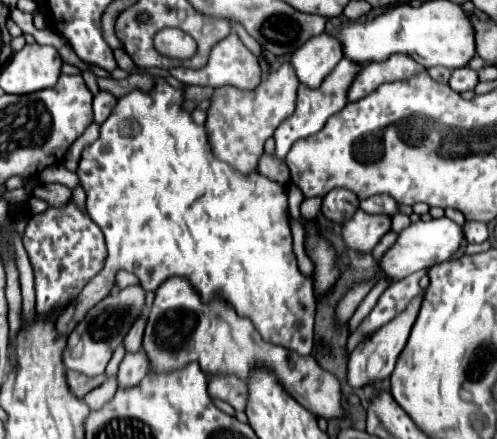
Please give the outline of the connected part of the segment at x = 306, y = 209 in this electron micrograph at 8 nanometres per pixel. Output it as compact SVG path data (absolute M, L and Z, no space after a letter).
M320 196L318 198L310 198L310 200L304 200L302 202L302 208L300 208L302 218L304 220L312 220L320 212L320 206L322 206L322 198Z

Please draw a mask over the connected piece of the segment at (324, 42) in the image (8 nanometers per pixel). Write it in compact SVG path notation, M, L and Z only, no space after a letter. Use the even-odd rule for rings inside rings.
M322 32L314 36L306 44L302 44L290 58L296 76L302 84L310 88L318 88L328 72L342 60L344 50L340 48L340 40L336 36Z

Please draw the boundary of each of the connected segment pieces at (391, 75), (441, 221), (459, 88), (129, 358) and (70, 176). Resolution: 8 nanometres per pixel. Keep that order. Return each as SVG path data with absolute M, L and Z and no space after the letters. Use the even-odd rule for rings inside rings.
M394 54L384 62L366 64L360 70L360 74L356 76L356 80L352 82L350 92L348 92L348 100L356 102L356 100L368 96L370 92L374 92L380 84L406 80L406 78L412 78L420 72L424 72L424 68L420 64L416 64L416 60L412 60L410 56L404 56L404 54Z
M442 216L432 220L418 220L418 222L412 222L408 228L404 228L396 244L384 252L384 256L380 258L380 268L388 278L402 280L418 270L446 262L452 256L452 252L460 248L460 244L462 244L462 228L450 218Z
M458 68L452 72L450 78L450 88L454 92L466 92L466 90L474 90L474 86L478 84L478 72L472 68Z
M142 350L134 354L126 354L118 370L118 388L136 386L146 376L146 372L148 372L148 358Z
M51 166L40 172L38 179L43 184L58 182L68 186L70 190L80 186L80 180L75 172L67 170L64 166Z

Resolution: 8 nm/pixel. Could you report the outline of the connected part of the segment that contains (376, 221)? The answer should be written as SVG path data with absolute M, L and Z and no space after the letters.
M358 210L350 220L342 226L342 238L348 248L360 252L372 252L372 248L380 242L380 238L390 230L392 218L384 214L366 214Z

